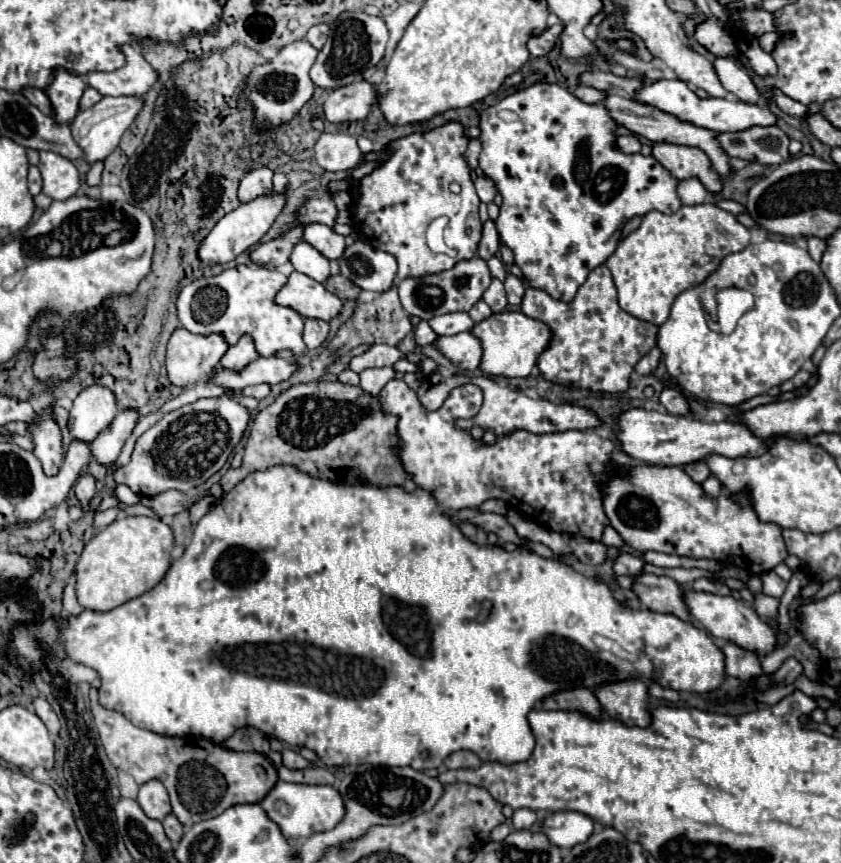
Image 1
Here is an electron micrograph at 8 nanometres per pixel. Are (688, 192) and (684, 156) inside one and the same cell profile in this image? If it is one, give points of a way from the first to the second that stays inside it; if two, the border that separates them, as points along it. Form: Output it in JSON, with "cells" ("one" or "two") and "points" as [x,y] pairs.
{"cells":"two","points":[[680,182],[692,178],[697,178],[699,179],[699,181],[701,181],[701,183],[705,186],[705,189],[710,194]]}

